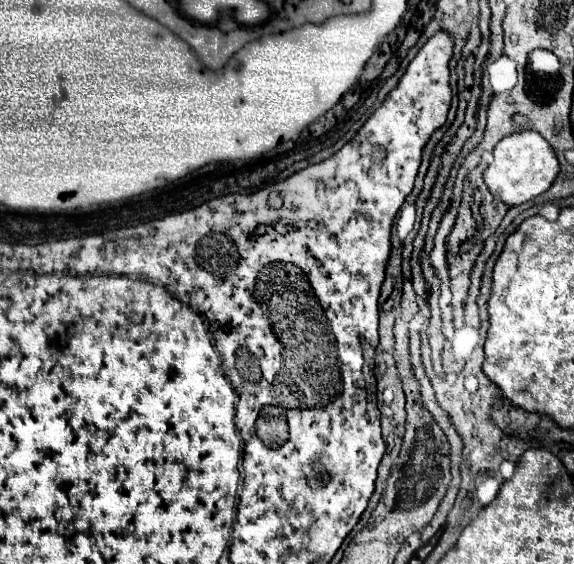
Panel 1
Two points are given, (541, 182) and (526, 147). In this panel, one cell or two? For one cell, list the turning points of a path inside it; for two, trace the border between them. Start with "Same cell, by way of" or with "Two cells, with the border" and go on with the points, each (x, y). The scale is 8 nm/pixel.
Same cell, by way of (521, 173)

